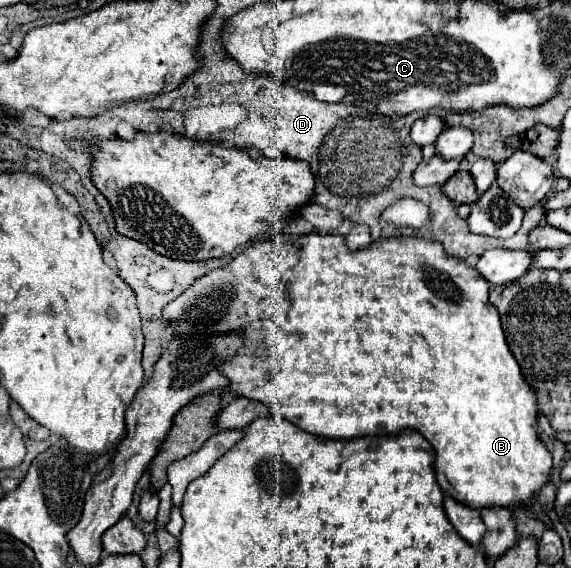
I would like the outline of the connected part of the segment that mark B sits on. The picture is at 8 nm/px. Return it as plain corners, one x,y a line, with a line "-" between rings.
306,234
304,238
292,242
286,238
270,238
266,242
252,244
246,252
238,254
224,268
212,270
210,274
196,280
182,296
170,302
164,308
166,320
176,320
176,336
192,336
196,328
202,328
204,334
226,334
232,328
246,334
246,346
234,358
234,362
222,364
222,374
232,382
228,392
246,396
250,400
260,400
272,408
280,418
296,424
298,428
324,436
324,438
360,438
370,434
398,436
404,430
418,430
436,450
436,480
440,488
450,494
454,500
470,506
472,510
484,508
530,508
536,502
536,494
548,484
552,470
552,454
538,436
538,394
532,386
526,386
522,370
512,356
508,342
504,338
500,316
488,302
490,284
466,262
448,258
442,244
424,238
390,238
372,242
364,250
348,250
342,236
324,236
324,234

